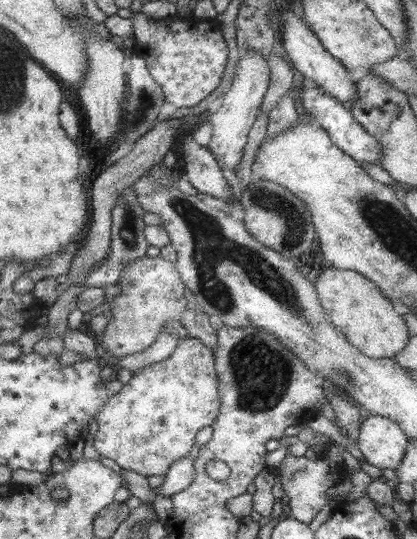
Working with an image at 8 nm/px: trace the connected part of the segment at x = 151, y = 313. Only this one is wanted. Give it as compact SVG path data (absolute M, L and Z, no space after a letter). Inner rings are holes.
M160 256L150 259L141 257L122 267L117 279L119 293L111 299L111 320L108 320L103 331L101 347L108 358L119 362L131 354L139 354L151 347L156 336L164 331L164 325L171 320L179 320L185 309L183 285L179 281L180 272L173 262L165 261Z

